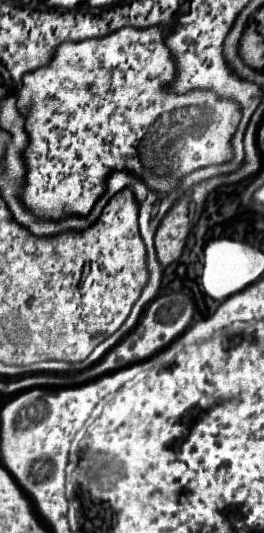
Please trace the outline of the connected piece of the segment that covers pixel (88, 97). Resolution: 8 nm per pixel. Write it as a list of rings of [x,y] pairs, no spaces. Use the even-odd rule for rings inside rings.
[[[126,26],[113,33],[103,37],[103,39],[87,39],[81,43],[63,43],[53,61],[47,67],[41,67],[33,73],[27,73],[23,77],[23,89],[19,91],[19,101],[17,107],[21,109],[21,113],[25,113],[27,123],[25,129],[29,133],[29,147],[25,149],[25,165],[27,165],[27,183],[21,189],[21,199],[23,203],[39,217],[49,217],[49,219],[61,219],[65,215],[87,215],[93,207],[93,203],[103,195],[105,191],[105,177],[115,171],[115,169],[129,169],[135,175],[141,175],[149,187],[165,193],[171,187],[175,187],[175,183],[195,171],[197,167],[205,167],[205,165],[213,165],[213,163],[225,163],[233,157],[231,153],[231,137],[239,125],[241,119],[241,111],[239,105],[235,101],[227,101],[227,99],[219,99],[213,93],[207,91],[191,91],[185,95],[177,95],[177,93],[169,93],[167,85],[173,81],[173,73],[175,73],[175,65],[171,59],[169,49],[165,47],[163,41],[163,31],[161,27],[150,27],[147,29],[135,29],[135,27]]]

